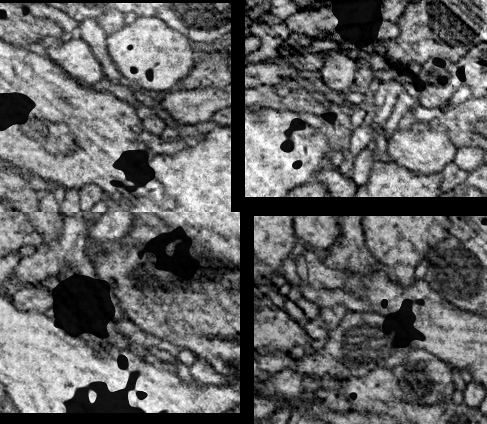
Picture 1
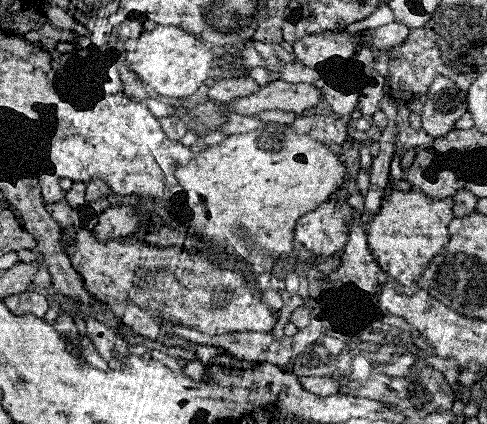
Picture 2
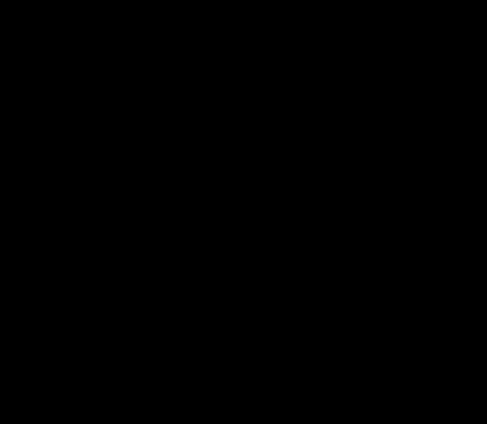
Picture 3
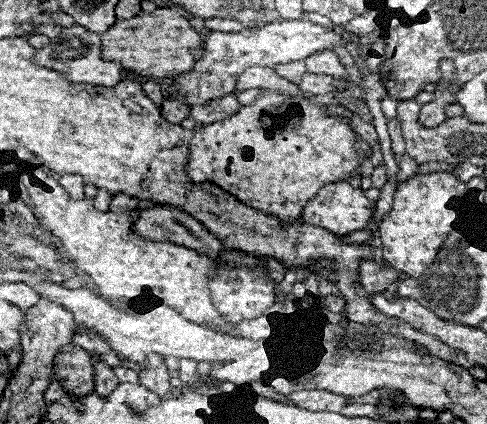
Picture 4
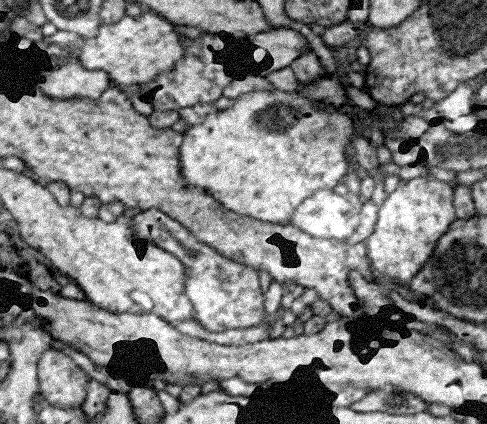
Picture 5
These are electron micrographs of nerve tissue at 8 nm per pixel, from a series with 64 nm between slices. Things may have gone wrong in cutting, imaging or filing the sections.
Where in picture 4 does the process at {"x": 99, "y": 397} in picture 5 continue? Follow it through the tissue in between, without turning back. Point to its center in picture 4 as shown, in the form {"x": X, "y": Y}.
{"x": 104, "y": 379}

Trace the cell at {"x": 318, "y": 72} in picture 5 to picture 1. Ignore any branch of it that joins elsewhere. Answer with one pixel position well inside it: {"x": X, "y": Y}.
{"x": 339, "y": 73}

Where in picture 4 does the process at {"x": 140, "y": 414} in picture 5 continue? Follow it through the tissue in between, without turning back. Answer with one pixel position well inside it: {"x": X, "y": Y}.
{"x": 154, "y": 376}

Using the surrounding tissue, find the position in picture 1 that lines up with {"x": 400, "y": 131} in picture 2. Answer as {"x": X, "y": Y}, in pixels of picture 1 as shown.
{"x": 391, "y": 105}

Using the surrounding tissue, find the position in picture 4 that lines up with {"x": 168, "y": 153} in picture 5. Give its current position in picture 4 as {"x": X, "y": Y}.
{"x": 180, "y": 147}

